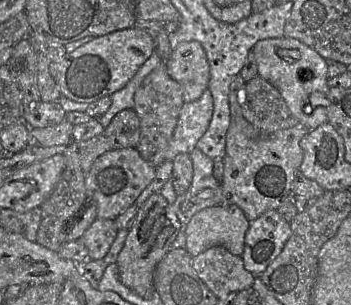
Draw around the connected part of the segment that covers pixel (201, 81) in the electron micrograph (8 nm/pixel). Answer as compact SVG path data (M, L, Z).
M198 41L181 42L165 63L169 76L183 88L184 103L199 99L208 88L210 67Z

